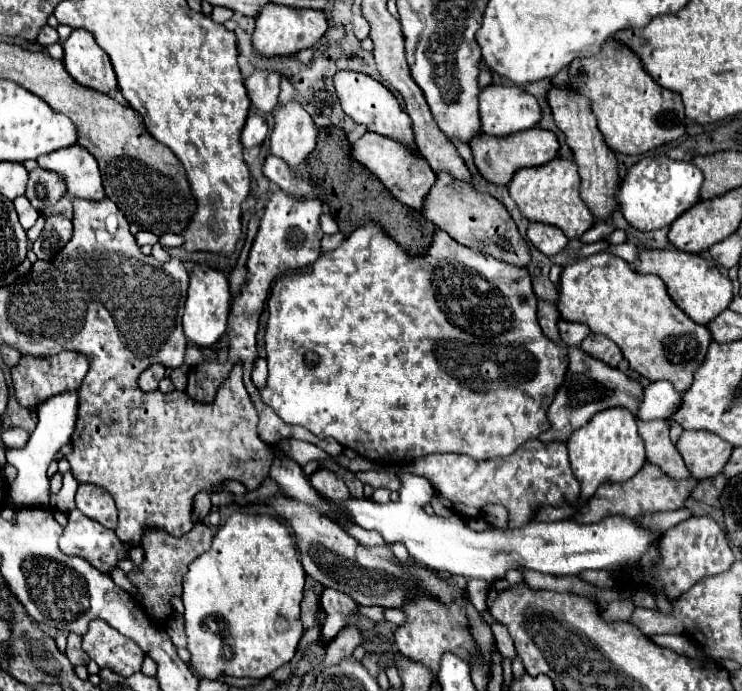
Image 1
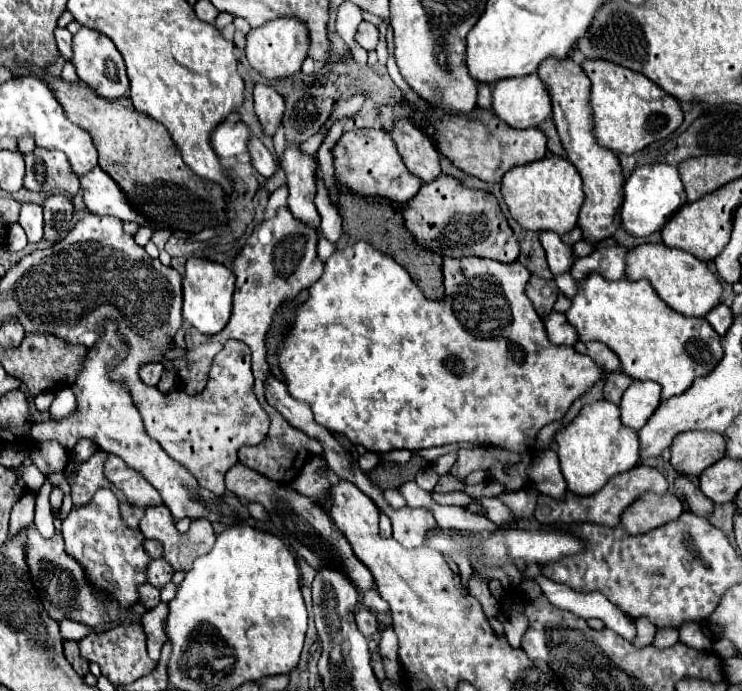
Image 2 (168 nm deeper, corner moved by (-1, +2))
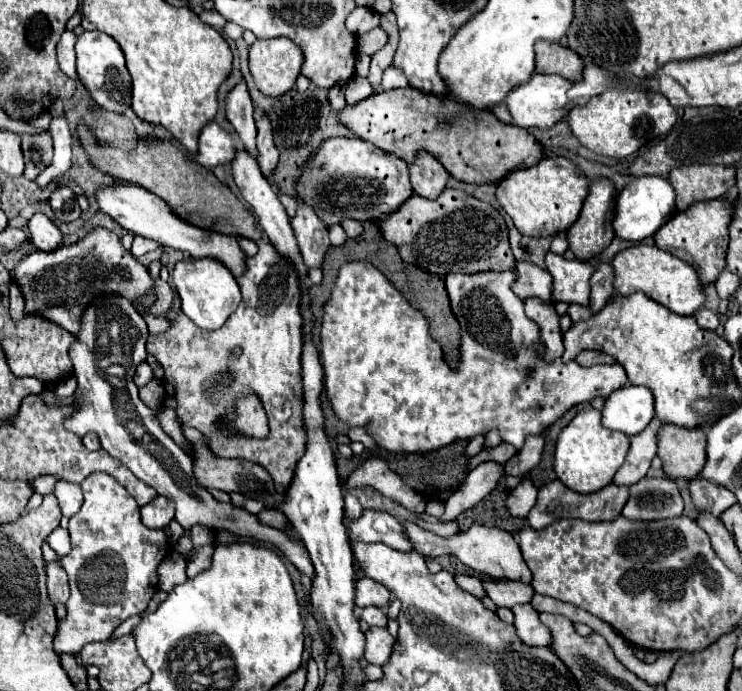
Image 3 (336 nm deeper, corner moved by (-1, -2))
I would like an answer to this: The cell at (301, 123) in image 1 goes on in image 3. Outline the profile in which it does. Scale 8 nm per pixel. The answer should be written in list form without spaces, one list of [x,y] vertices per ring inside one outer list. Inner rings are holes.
[[[298,205],[298,213],[292,219],[292,229],[296,233],[304,263],[308,267],[322,269],[324,255],[330,247],[330,239],[326,225],[316,217],[314,209],[306,205]]]

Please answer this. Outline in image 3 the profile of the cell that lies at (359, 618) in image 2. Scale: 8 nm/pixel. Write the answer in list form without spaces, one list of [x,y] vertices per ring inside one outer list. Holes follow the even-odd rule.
[[[366,607],[366,609],[362,611],[362,619],[364,619],[370,627],[374,627],[374,625],[386,627],[386,621],[388,621],[388,617],[384,615],[384,611],[378,609],[378,607]]]

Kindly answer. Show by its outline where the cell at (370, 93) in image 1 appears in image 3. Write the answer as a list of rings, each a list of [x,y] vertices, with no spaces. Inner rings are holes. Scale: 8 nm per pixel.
[[[420,151],[414,165],[410,165],[410,181],[416,195],[426,199],[438,199],[448,181],[448,171],[430,155]]]

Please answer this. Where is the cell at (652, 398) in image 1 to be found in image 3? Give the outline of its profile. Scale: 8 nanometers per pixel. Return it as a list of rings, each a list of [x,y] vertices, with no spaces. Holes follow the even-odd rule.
[[[620,387],[610,393],[602,409],[602,427],[622,431],[628,437],[646,429],[654,419],[654,397],[648,387]]]

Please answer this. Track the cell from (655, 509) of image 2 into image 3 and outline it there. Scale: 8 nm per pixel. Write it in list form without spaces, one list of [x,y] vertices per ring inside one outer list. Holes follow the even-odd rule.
[[[644,477],[630,487],[630,497],[622,509],[622,515],[628,519],[656,521],[682,515],[682,509],[682,497],[672,479]]]

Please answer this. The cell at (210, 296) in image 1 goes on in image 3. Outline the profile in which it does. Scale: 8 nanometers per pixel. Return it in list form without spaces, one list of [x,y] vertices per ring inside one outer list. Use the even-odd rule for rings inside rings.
[[[212,257],[182,259],[174,265],[172,281],[180,295],[184,315],[190,317],[200,329],[206,329],[206,331],[220,329],[228,321],[228,317],[234,313],[234,309],[240,305],[238,283],[234,275],[230,273],[230,269],[226,269],[222,261],[218,259],[212,259]]]

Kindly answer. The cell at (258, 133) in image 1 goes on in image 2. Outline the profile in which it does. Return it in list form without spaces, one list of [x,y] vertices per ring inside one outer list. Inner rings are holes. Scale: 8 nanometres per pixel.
[[[228,119],[218,125],[212,133],[212,145],[220,159],[236,157],[248,151],[248,143],[252,137],[252,127],[240,119]]]

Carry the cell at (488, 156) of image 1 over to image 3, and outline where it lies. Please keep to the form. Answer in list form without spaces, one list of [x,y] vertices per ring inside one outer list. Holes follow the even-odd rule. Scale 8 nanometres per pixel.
[[[412,87],[372,93],[356,105],[346,105],[340,111],[340,123],[358,139],[394,153],[408,165],[414,163],[420,149],[430,151],[456,181],[464,183],[494,183],[510,171],[530,167],[544,157],[540,143],[528,129],[506,125],[492,111],[474,111],[468,105],[454,103],[454,99],[446,101]]]

